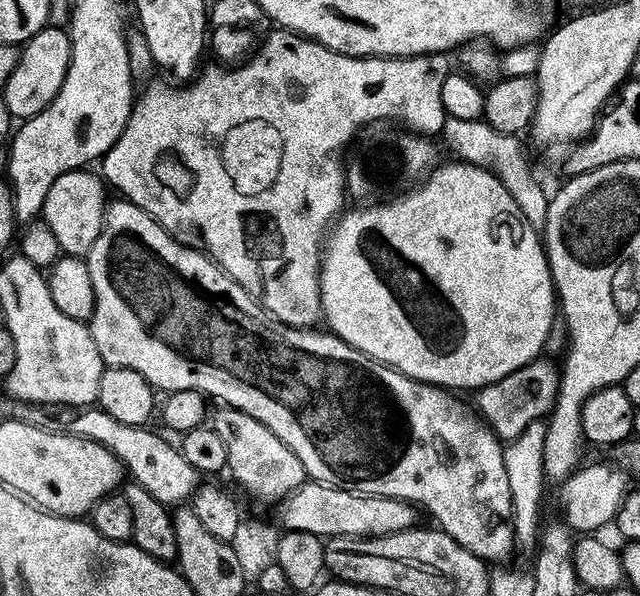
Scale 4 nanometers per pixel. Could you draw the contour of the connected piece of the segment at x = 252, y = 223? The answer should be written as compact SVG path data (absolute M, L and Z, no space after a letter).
M277 27L272 31L274 33L263 37L259 48L252 56L232 67L212 63L213 65L207 66L206 69L204 66L192 81L182 85L170 83L165 79L150 80L141 89L142 93L140 90L136 94L133 110L129 112L127 123L119 139L115 139L115 143L101 158L99 169L102 169L100 172L104 180L112 188L114 185L121 192L118 194L124 200L147 211L147 215L151 215L151 219L158 221L178 243L190 245L192 249L204 250L208 253L219 268L227 275L231 275L235 283L239 283L239 287L246 289L256 301L261 302L261 306L274 322L282 326L294 325L297 329L305 329L316 321L320 322L323 317L321 311L323 242L326 240L327 230L342 212L341 204L347 201L345 165L343 164L343 154L347 146L358 136L359 131L366 127L376 126L378 123L400 123L406 130L418 135L440 134L447 116L443 107L443 79L447 79L451 71L451 65L449 65L451 57L449 53L426 53L423 57L348 57L331 51L319 42L301 36L300 33L293 33L290 29Z

